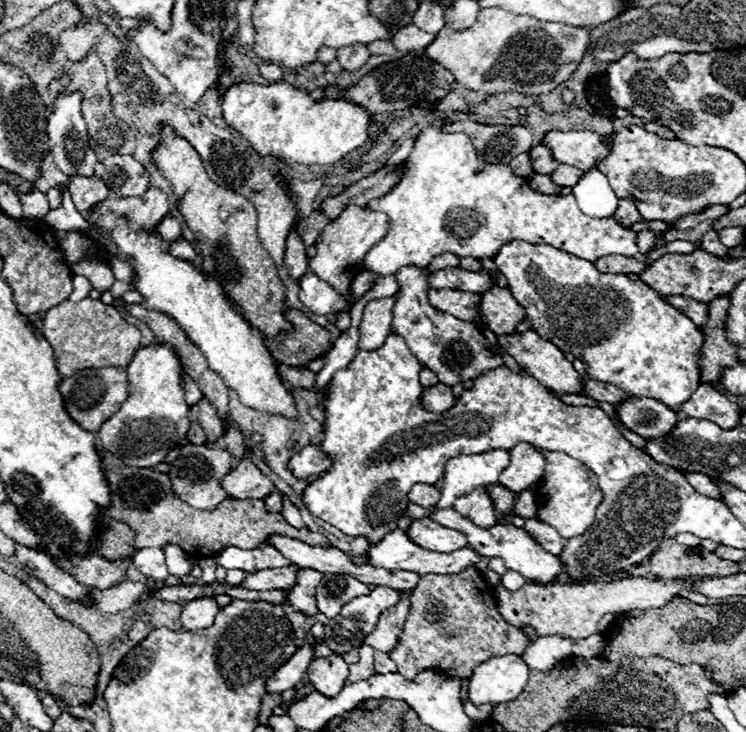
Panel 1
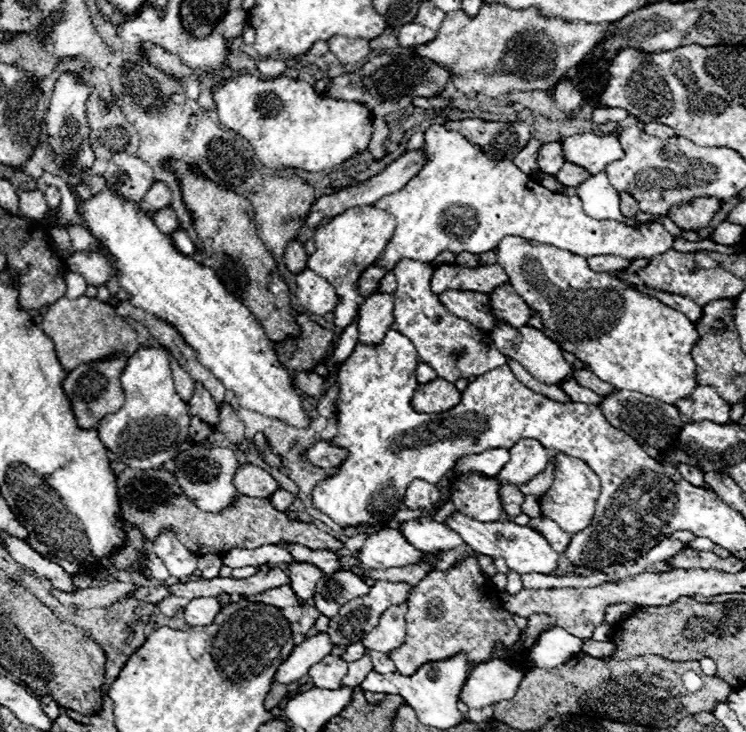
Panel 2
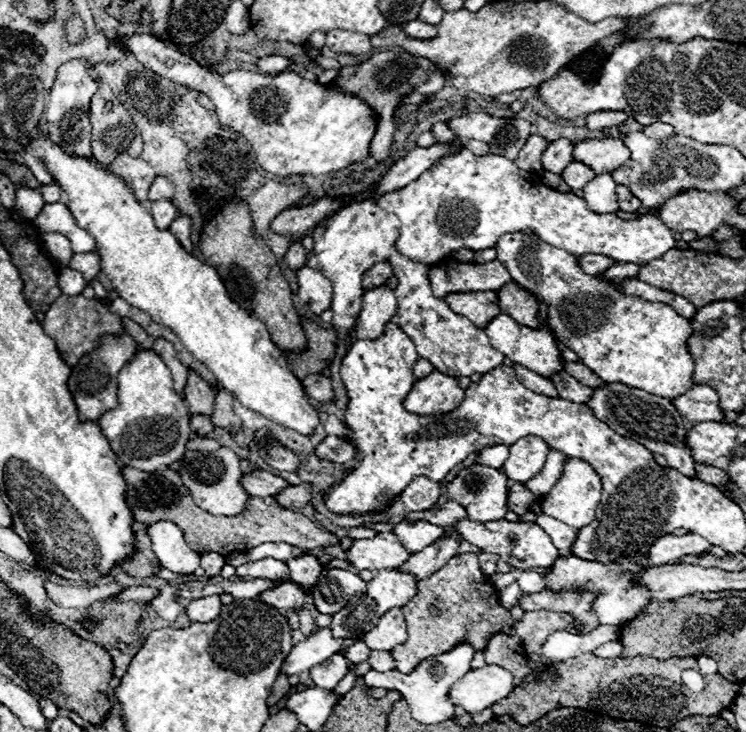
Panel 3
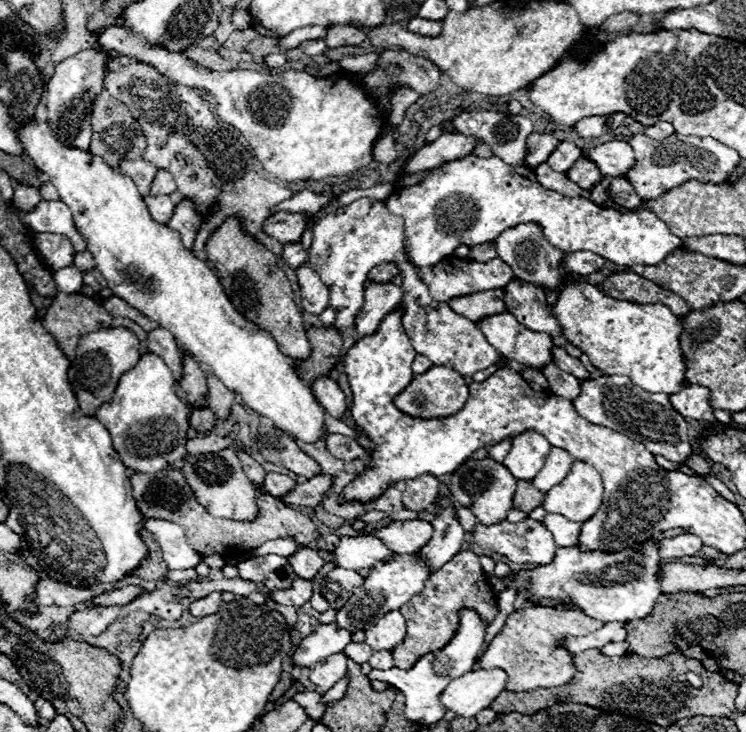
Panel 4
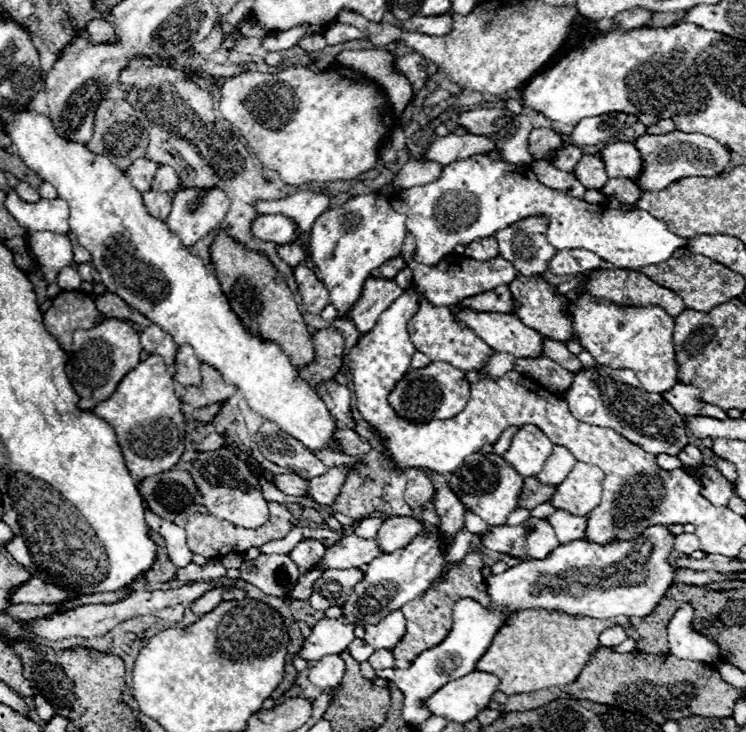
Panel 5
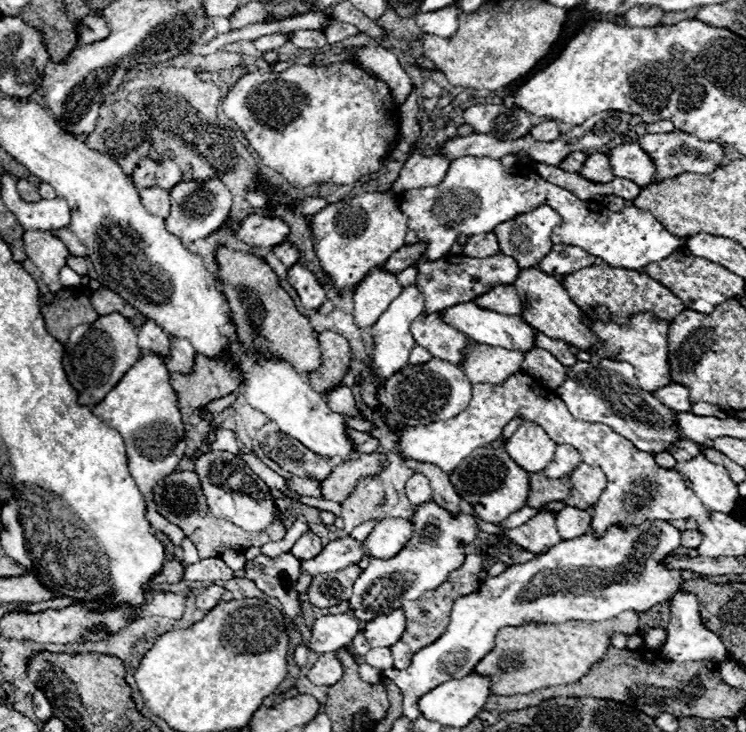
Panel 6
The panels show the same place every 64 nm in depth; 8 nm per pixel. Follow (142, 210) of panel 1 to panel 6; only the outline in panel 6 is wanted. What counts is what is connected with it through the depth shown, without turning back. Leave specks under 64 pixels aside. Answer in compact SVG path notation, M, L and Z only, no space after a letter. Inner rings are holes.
M162 160L158 164L158 170L156 170L156 186L158 188L164 188L164 190L170 190L174 184L178 184L182 180L182 170L178 168L176 162L172 160Z

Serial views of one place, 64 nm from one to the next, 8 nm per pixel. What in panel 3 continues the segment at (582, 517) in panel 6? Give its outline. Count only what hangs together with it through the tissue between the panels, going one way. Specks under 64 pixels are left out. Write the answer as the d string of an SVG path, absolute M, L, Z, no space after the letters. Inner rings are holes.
M544 514L536 518L536 524L538 524L544 532L550 534L550 538L552 538L552 542L554 542L554 546L556 546L558 550L570 550L570 548L572 548L578 530L570 528L568 524L560 522L560 520L552 518L552 516L544 516Z

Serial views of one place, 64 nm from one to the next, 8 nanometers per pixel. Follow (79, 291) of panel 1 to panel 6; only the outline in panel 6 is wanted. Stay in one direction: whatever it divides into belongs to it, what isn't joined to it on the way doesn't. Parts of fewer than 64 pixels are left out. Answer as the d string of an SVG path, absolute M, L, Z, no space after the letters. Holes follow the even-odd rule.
M68 266L60 268L60 280L62 280L62 286L66 286L66 288L80 286L80 276L72 268L68 268Z

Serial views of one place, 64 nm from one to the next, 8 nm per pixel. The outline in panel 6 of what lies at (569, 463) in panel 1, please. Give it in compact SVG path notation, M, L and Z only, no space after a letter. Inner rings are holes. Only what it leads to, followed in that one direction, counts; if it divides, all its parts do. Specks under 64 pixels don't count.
M580 462L572 470L572 496L564 500L566 506L588 510L590 504L596 504L602 490L606 488L606 476L598 466Z

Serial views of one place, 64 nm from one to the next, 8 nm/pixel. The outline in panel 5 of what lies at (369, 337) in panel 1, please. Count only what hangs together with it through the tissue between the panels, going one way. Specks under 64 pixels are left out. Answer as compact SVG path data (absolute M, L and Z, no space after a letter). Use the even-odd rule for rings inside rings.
M368 278L364 282L360 300L356 302L350 318L358 332L366 334L378 322L378 316L390 308L390 304L402 294L402 288L394 280L384 278Z

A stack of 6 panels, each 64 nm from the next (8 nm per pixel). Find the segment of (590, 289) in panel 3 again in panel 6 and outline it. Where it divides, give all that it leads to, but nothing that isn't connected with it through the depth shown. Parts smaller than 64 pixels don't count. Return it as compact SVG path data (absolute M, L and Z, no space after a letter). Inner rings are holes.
M540 206L540 208L534 208L532 212L526 212L524 216L516 216L516 220L508 220L504 224L498 224L494 234L498 238L502 254L512 256L520 268L534 268L534 266L538 266L542 256L546 256L550 252L550 248L552 248L550 236L558 224L562 224L560 214L548 206ZM598 308L598 316L600 316L600 320L590 318L590 328L596 336L600 336L606 342L596 352L600 358L630 362L636 370L640 388L644 388L646 392L654 392L654 390L670 384L670 366L668 366L668 348L666 348L668 322L664 322L664 320L654 322L650 314L636 314L626 326L618 326L608 320L606 308Z

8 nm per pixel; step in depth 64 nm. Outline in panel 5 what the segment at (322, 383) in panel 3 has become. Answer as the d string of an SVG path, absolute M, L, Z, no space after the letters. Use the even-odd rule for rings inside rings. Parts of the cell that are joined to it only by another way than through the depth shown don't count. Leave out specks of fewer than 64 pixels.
M326 382L326 384L320 384L316 388L316 392L324 400L324 404L332 412L332 416L336 416L348 428L356 426L356 422L352 418L352 408L350 408L352 394L350 394L350 390L346 386L342 386L338 382Z

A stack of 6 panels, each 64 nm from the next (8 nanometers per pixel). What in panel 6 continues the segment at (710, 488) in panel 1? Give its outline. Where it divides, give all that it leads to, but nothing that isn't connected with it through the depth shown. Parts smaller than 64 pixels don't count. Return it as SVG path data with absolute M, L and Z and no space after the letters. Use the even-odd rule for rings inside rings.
M600 360L598 368L598 364L592 362L578 362L568 370L566 380L556 388L556 396L564 400L572 416L586 422L608 424L644 452L660 454L674 440L682 438L680 432L676 430L674 412L636 384L634 368L630 364Z

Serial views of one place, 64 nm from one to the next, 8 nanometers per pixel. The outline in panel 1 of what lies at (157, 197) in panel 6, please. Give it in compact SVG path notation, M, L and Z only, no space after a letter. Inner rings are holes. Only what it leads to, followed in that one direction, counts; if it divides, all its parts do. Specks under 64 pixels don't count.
M172 214L164 216L164 220L160 220L160 224L158 224L158 234L160 234L166 242L174 242L174 240L178 240L178 238L182 236L180 222L178 222Z

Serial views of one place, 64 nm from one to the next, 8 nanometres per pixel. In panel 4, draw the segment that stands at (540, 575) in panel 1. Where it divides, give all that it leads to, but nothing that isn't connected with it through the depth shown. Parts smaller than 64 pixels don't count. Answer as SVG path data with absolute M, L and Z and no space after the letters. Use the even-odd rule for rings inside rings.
M526 518L518 524L510 524L510 522L504 522L504 524L492 524L492 526L484 526L480 524L472 536L470 536L470 542L476 542L480 548L484 550L492 550L492 552L498 552L502 556L506 556L508 560L516 562L516 564L548 564L552 562L554 558L554 552L556 552L556 544L554 544L554 538L552 538L552 532L548 532L548 528L544 528L542 522L538 520L532 520L532 518Z

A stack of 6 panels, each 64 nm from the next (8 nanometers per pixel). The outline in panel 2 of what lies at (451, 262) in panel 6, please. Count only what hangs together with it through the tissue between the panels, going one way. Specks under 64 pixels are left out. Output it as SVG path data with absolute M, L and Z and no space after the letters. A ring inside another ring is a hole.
M442 264L434 270L430 286L434 294L446 290L470 290L470 292L492 292L494 288L508 282L508 274L500 264L488 264L478 268L466 268L458 264Z

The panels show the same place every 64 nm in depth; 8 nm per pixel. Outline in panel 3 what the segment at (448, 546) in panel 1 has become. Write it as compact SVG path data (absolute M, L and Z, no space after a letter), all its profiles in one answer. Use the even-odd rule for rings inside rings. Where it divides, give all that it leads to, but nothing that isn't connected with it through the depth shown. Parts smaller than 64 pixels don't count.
M402 520L394 524L392 534L400 540L400 544L404 544L404 548L408 548L408 552L414 554L432 544L442 534L442 528L426 520L416 520L416 522Z

